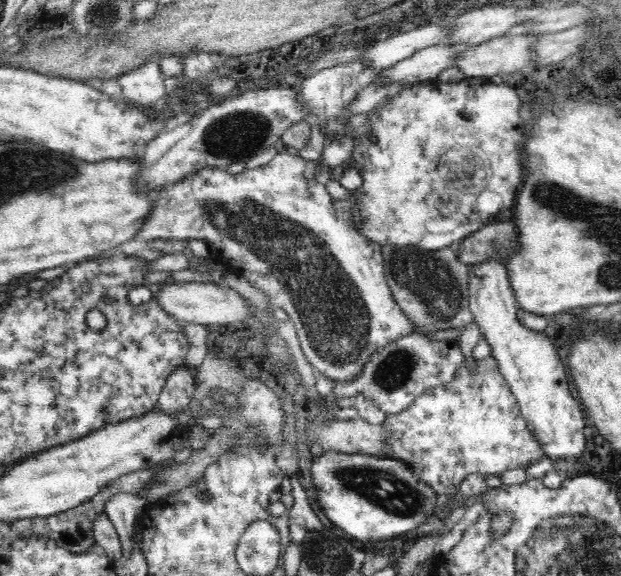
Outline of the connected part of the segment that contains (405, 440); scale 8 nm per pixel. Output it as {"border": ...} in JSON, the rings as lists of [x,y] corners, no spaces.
{"border":[[[489,355],[486,358],[481,360],[475,359],[478,363],[475,372],[471,374],[468,370],[468,367],[465,363],[462,363],[462,367],[460,369],[456,369],[456,377],[448,386],[437,386],[434,388],[430,388],[428,391],[424,391],[406,411],[402,411],[402,413],[398,413],[398,415],[390,415],[387,414],[386,421],[382,423],[382,428],[388,431],[388,445],[382,449],[382,453],[380,453],[380,457],[384,458],[394,458],[400,459],[410,468],[414,469],[414,472],[422,478],[422,481],[426,482],[428,486],[434,489],[434,492],[438,494],[438,499],[441,502],[450,501],[452,507],[456,506],[458,500],[453,501],[453,498],[447,498],[448,494],[454,493],[455,491],[459,491],[460,482],[463,480],[463,477],[466,477],[466,474],[470,475],[471,473],[478,473],[485,478],[487,475],[497,475],[500,476],[504,471],[508,471],[508,469],[526,469],[531,463],[535,463],[535,461],[540,460],[544,457],[544,449],[538,443],[538,440],[534,437],[534,434],[528,429],[526,423],[524,423],[524,419],[521,416],[521,407],[515,398],[515,395],[512,393],[511,388],[508,386],[506,380],[504,380],[504,376],[499,372],[499,367],[497,361]]]}

